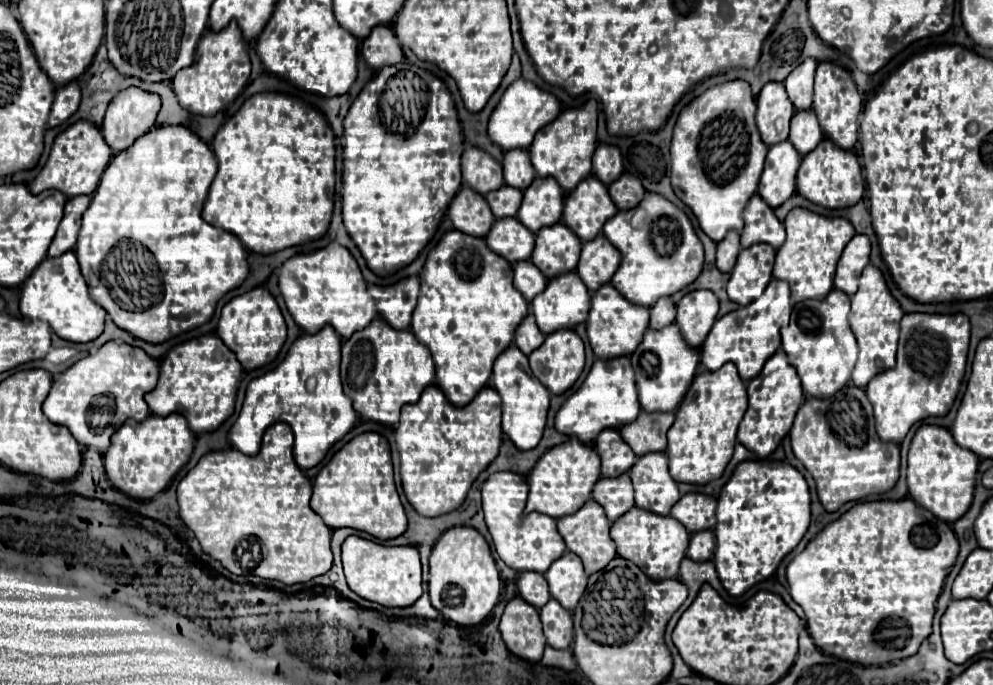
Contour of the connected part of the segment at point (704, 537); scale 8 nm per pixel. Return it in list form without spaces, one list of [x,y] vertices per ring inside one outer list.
[[[699,531],[691,535],[687,557],[693,561],[709,561],[713,557],[713,549],[715,549],[713,531]]]

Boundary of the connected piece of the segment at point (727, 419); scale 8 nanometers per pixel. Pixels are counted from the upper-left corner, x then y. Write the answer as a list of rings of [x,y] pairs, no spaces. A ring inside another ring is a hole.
[[[725,363],[719,371],[701,371],[693,379],[685,399],[677,409],[675,423],[667,433],[667,457],[671,477],[681,483],[697,485],[719,479],[733,455],[737,427],[743,419],[745,409],[747,391],[733,363]]]

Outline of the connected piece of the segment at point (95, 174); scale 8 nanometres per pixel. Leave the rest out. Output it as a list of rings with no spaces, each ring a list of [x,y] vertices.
[[[77,121],[55,137],[49,159],[41,169],[41,173],[33,179],[29,189],[33,195],[39,195],[41,191],[47,189],[57,189],[67,197],[91,195],[97,189],[99,179],[105,171],[105,165],[109,165],[109,161],[111,161],[111,149],[105,143],[101,131],[89,121]]]

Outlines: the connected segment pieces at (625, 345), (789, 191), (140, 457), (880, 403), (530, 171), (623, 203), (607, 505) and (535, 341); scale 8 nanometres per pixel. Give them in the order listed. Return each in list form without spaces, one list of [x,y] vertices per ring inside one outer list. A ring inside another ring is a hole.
[[[603,285],[595,291],[591,299],[591,311],[587,319],[587,337],[593,353],[599,359],[613,359],[621,355],[631,355],[643,339],[649,325],[649,309],[629,303],[613,285]]]
[[[789,141],[769,147],[765,169],[759,181],[759,195],[769,207],[783,205],[795,193],[795,175],[801,165],[801,157]]]
[[[149,415],[145,421],[137,423],[127,419],[111,439],[111,447],[105,453],[105,471],[109,481],[125,495],[133,499],[153,499],[161,493],[175,473],[189,461],[193,453],[195,435],[187,427],[183,415]]]
[[[905,313],[901,319],[901,337],[897,351],[897,365],[875,375],[865,393],[875,411],[875,429],[881,441],[901,443],[913,423],[931,417],[947,415],[951,409],[961,379],[965,375],[969,349],[969,317],[955,315],[927,315]]]
[[[511,149],[505,153],[503,177],[505,183],[515,189],[525,191],[525,187],[529,187],[529,183],[535,179],[535,169],[529,161],[527,149]]]
[[[623,173],[621,179],[617,179],[609,185],[609,195],[611,195],[613,203],[621,211],[625,211],[625,209],[635,209],[641,203],[641,199],[645,195],[645,189],[635,175]]]
[[[619,475],[615,479],[601,477],[593,487],[593,499],[605,509],[607,519],[613,523],[625,515],[633,505],[633,485],[629,475]]]
[[[529,313],[529,315],[521,321],[521,325],[517,327],[517,331],[515,331],[515,345],[517,345],[525,355],[529,355],[529,353],[535,351],[543,341],[545,341],[545,335],[539,331],[533,313]]]

